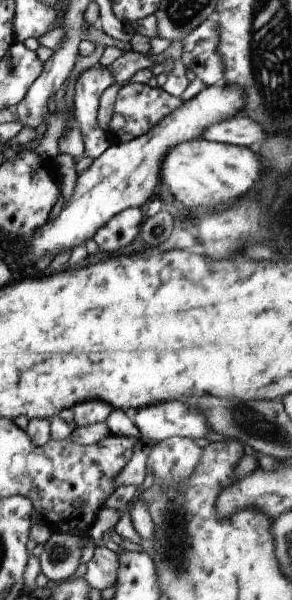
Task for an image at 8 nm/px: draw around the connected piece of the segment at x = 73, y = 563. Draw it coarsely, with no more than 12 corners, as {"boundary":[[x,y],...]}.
{"boundary":[[51,534],[38,557],[48,581],[79,565],[82,536]]}

